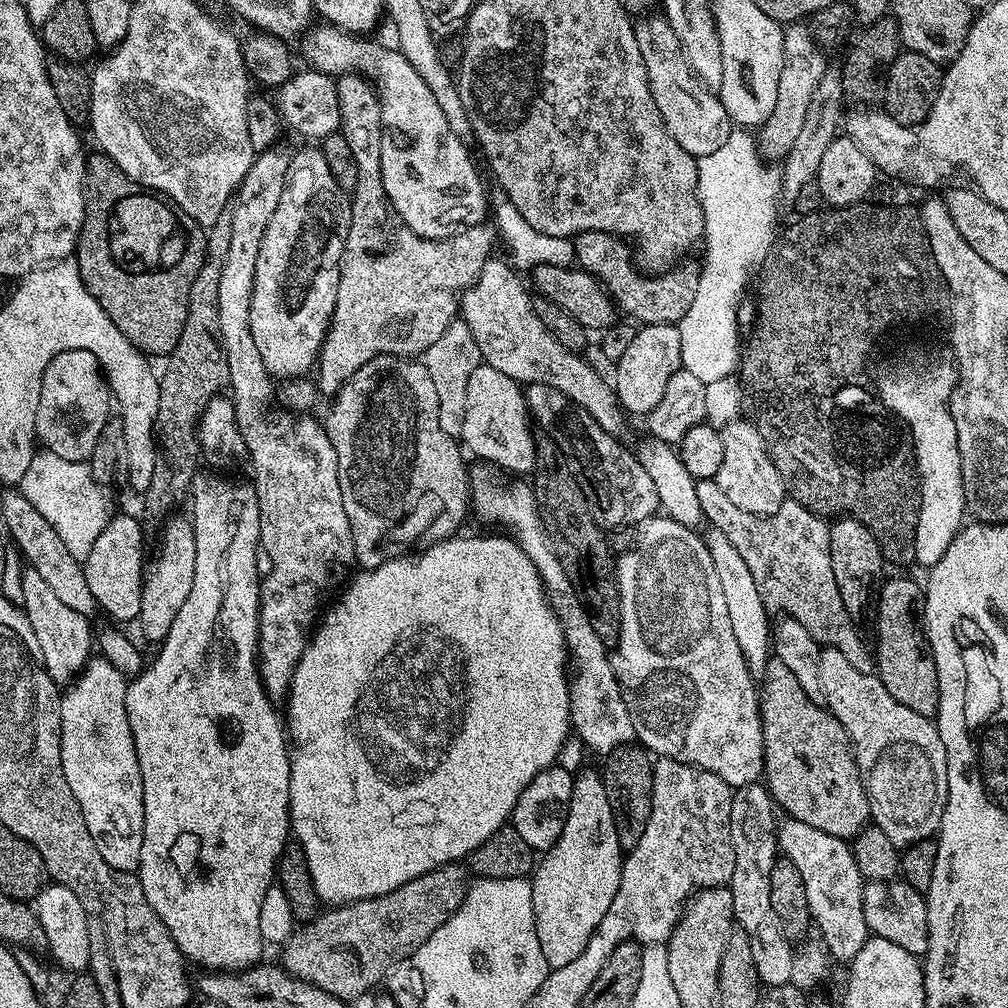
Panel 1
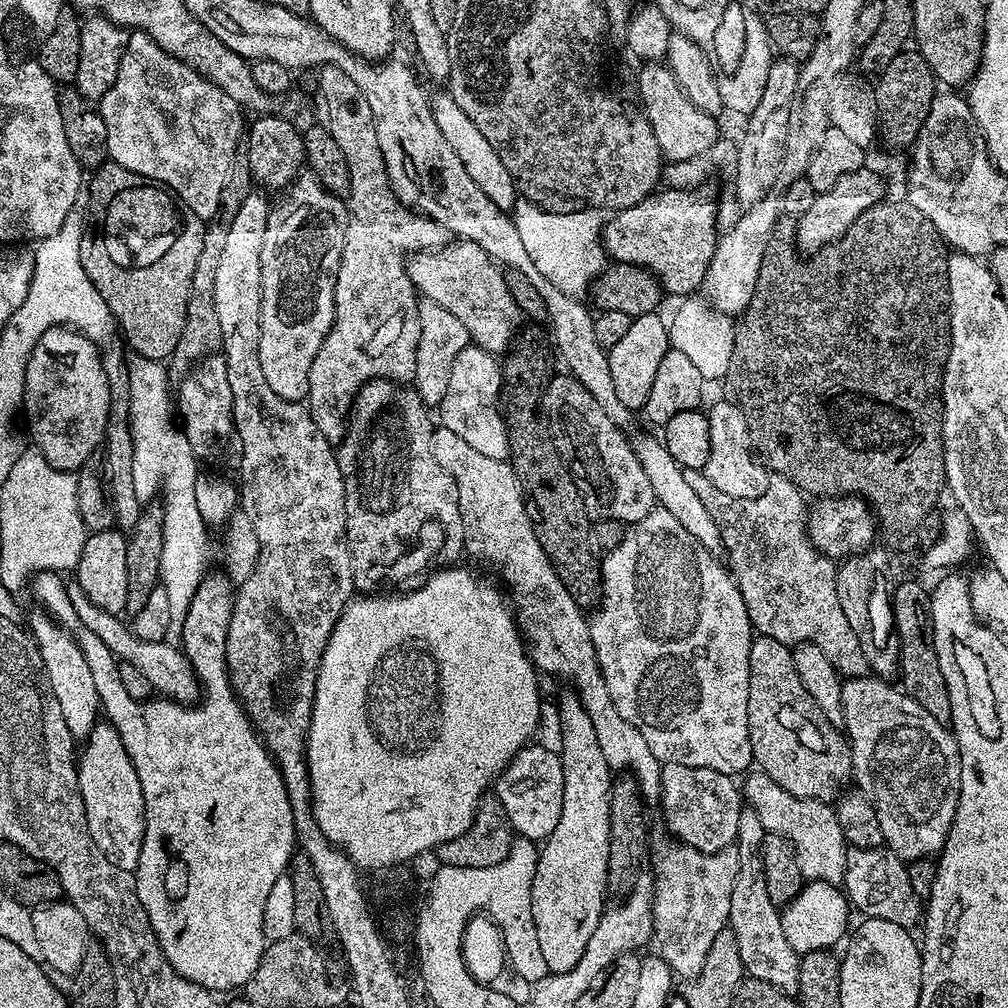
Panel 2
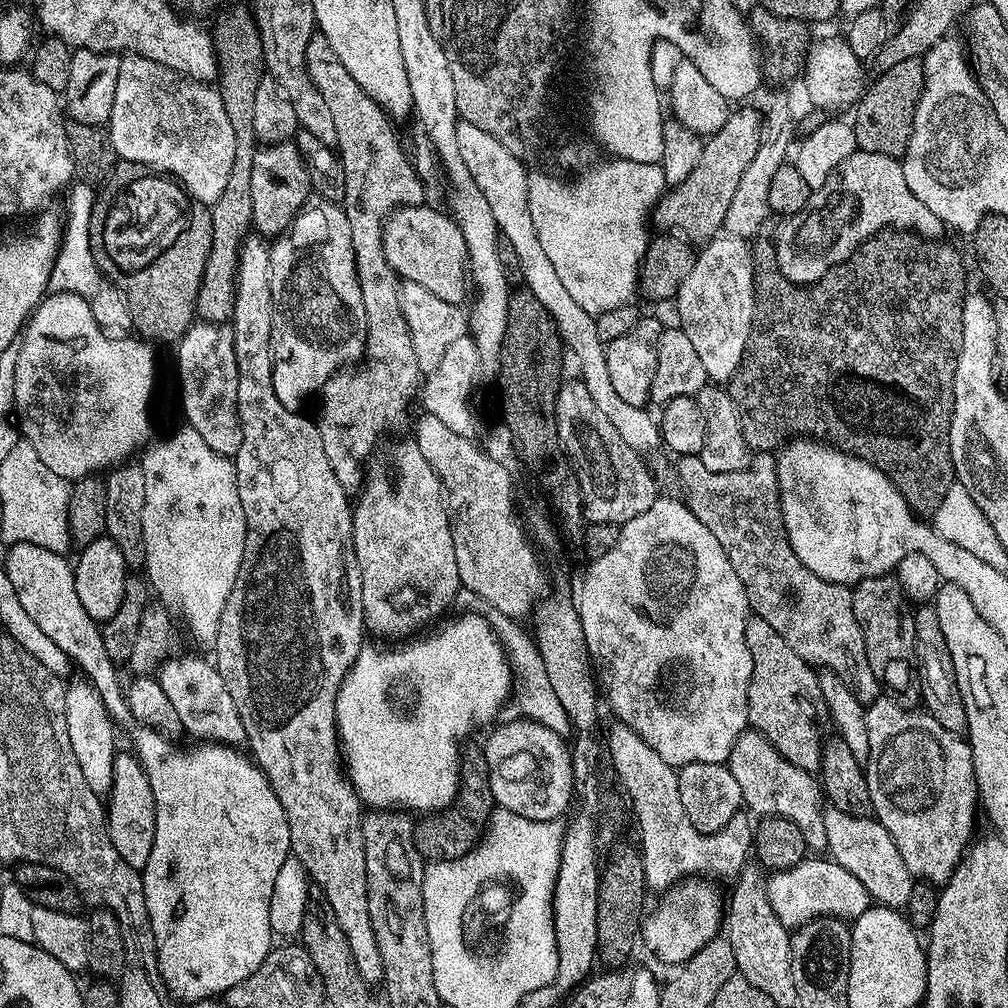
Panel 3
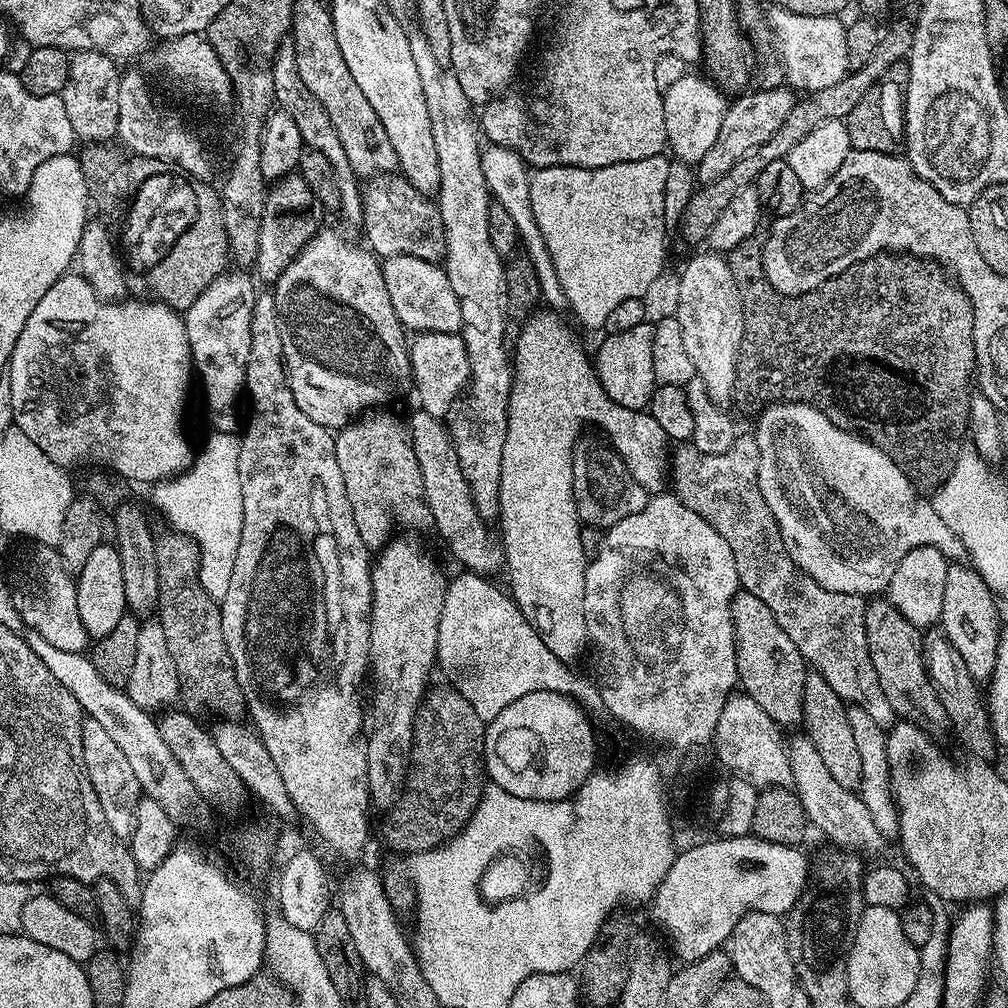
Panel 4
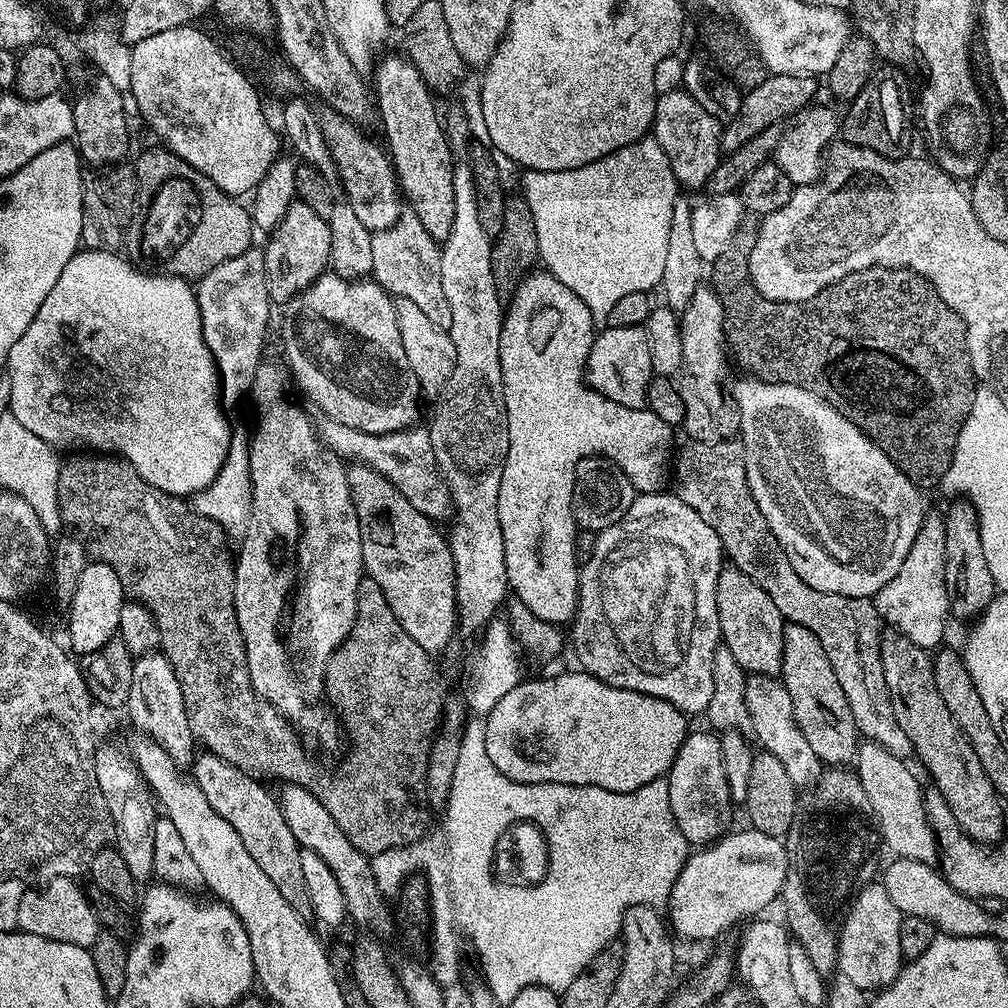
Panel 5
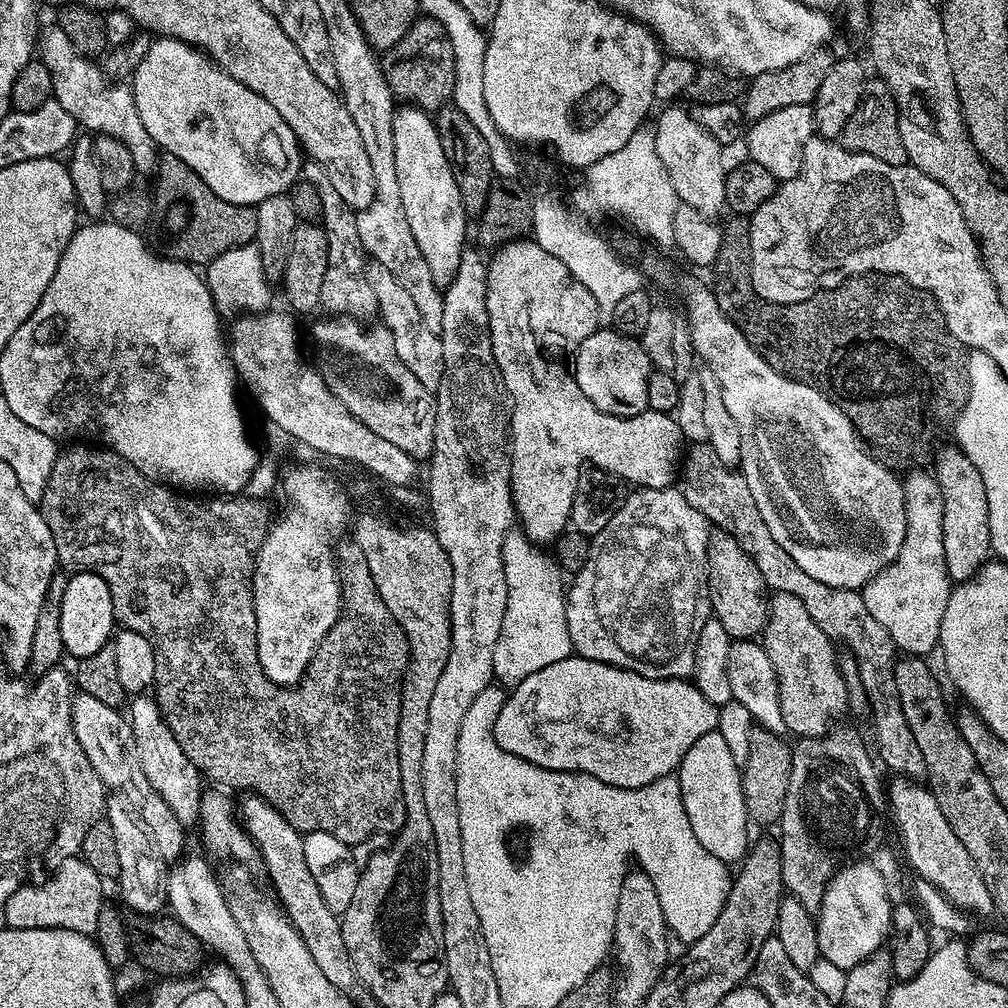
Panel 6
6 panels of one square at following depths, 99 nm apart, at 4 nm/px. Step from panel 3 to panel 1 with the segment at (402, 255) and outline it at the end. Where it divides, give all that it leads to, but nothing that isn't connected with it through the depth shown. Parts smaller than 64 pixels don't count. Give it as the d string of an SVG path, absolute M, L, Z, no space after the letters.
M489 258L482 266L480 279L471 288L464 289L458 309L466 326L470 326L470 334L474 334L474 342L478 342L481 361L494 366L494 370L502 370L502 374L506 374L506 378L517 381L521 385L554 386L554 390L566 394L566 398L570 398L579 408L586 410L586 414L590 414L590 418L594 418L602 426L602 430L619 437L620 431L624 428L626 413L620 406L620 399L616 396L615 387L609 381L607 384L600 377L599 370L591 368L583 360L580 352L569 352L566 346L562 346L558 342L558 338L554 338L554 334L550 334L550 330L546 330L546 326L542 326L542 322L538 322L538 314L534 314L532 296L524 289L519 274L515 272L517 269L507 259L505 259L506 261L496 259Z

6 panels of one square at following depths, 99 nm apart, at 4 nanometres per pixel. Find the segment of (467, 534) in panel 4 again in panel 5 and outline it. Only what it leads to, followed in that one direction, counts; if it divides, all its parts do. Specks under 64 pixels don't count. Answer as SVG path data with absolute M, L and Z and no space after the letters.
M327 418L318 424L318 435L335 456L345 462L365 464L378 470L396 489L414 506L414 510L422 510L431 520L443 522L453 515L452 495L440 477L440 469L436 467L434 446L427 427L413 426L402 432L390 434L370 434L362 430L354 430L354 426L342 426L342 422L334 422Z

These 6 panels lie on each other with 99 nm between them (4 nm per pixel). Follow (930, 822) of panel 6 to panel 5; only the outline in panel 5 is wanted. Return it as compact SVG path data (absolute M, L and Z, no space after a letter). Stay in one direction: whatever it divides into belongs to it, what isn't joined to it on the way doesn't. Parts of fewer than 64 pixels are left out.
M864 742L859 745L854 761L854 771L860 778L860 785L870 798L872 815L880 826L883 843L893 853L893 857L914 858L918 862L932 864L938 856L936 833L928 822L924 809L924 792L916 781L916 776L907 768L899 756L890 754L890 750L881 744Z

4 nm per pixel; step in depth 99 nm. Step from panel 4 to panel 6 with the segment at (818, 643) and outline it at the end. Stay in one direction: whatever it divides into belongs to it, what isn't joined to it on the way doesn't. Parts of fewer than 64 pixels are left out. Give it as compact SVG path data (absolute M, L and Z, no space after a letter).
M707 442L692 444L689 449L682 460L682 491L686 502L701 512L709 525L719 531L729 532L739 542L742 550L750 554L754 566L762 570L762 578L773 593L794 594L794 598L799 598L802 606L806 606L810 618L822 626L827 636L848 643L849 650L853 652L849 653L854 657L856 669L860 672L860 685L864 687L867 703L872 703L872 732L880 747L879 763L883 767L885 764L890 771L896 772L892 774L905 780L923 781L926 777L926 762L922 758L922 750L918 750L918 742L914 742L910 726L906 724L906 714L902 714L894 682L898 649L892 643L890 634L886 634L870 610L866 610L863 595L855 588L835 588L810 578L810 574L806 574L802 566L798 566L794 558L790 558L790 554L786 554L786 550L774 542L774 534L770 534L766 522L762 522L754 494L750 494L750 486L746 486L743 475L735 467L724 464Z

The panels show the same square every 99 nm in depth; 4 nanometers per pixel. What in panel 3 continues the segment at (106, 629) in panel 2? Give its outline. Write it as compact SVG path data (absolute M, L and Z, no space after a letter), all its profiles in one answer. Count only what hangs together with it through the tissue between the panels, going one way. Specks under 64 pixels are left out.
M175 656L160 665L158 679L181 719L184 732L197 736L195 739L200 742L243 745L246 726L242 726L242 714L238 714L238 706L234 706L234 698L230 698L230 690L226 690L226 682L222 682L222 674L218 674L215 663L200 656Z

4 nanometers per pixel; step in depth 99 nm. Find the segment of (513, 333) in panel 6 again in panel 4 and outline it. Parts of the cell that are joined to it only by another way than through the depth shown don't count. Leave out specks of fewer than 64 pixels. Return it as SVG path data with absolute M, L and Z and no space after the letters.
M537 310L519 325L520 337L516 340L516 348L514 344L514 359L511 361L512 366L512 389L510 390L510 398L508 399L508 425L506 426L506 446L502 446L502 474L500 475L500 514L498 517L498 525L500 524L500 532L498 528L498 536L502 541L504 550L504 563L506 565L506 573L508 572L508 584L510 595L514 603L517 604L518 610L522 612L526 620L530 622L530 626L538 632L546 647L552 654L556 655L562 662L571 665L574 660L578 659L583 652L589 647L588 631L586 630L586 614L584 613L584 599L586 598L586 570L588 569L589 557L586 555L582 546L582 538L578 534L578 520L575 515L556 516L556 500L572 499L572 452L576 448L576 441L581 439L584 424L593 424L596 428L601 428L605 432L603 435L607 437L613 448L620 453L623 460L627 460L628 467L632 470L634 482L638 482L638 486L642 486L645 492L656 494L661 491L660 488L670 476L670 441L666 430L662 430L662 426L658 426L658 422L654 422L651 411L637 410L635 408L627 408L626 406L618 406L618 402L614 402L606 394L606 390L600 385L600 379L596 376L596 371L592 367L590 356L580 349L580 344L576 341L574 333L568 329L568 324L563 320L561 313L556 310Z

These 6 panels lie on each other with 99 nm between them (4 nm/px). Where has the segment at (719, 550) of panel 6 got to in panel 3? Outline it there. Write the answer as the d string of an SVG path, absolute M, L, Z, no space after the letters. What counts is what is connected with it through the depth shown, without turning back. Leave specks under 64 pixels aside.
M758 615L746 622L746 646L752 659L752 677L748 691L748 719L796 768L815 773L820 767L825 741L816 725L816 704L821 703L818 672Z

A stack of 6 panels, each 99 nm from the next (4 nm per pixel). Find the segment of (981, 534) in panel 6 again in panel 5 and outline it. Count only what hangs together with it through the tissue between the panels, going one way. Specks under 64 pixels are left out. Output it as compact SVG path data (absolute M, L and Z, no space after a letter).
M956 498L951 501L948 512L943 513L946 526L946 590L953 617L979 617L987 604L998 594L990 566L986 566L986 554L982 554L980 519L976 507L968 500Z

